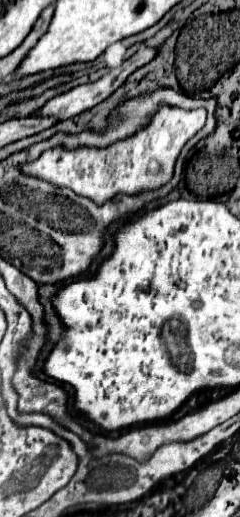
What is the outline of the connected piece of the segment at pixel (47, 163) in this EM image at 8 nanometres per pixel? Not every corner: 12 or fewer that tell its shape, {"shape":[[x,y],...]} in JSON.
{"shape":[[159,106],[107,148],[55,146],[21,172],[93,202],[159,190],[207,110]]}

